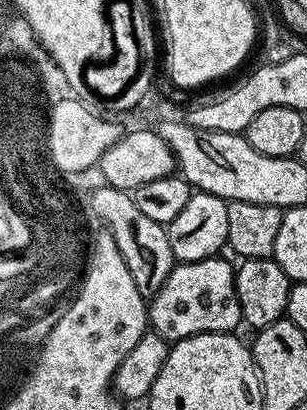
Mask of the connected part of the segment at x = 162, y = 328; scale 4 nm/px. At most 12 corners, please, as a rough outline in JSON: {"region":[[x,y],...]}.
{"region":[[174,263],[147,324],[176,342],[242,327],[235,268]]}

